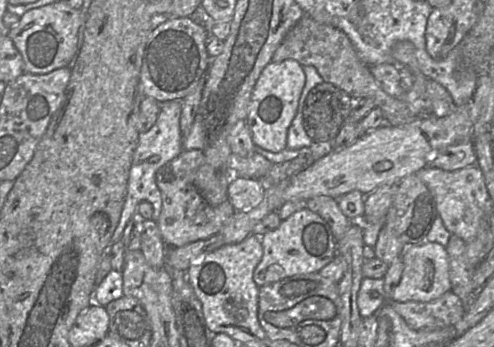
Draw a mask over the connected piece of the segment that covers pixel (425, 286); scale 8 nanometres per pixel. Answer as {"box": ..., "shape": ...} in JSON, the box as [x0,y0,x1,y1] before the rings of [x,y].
{"box":[388,242,450,303],"shape":[[[433,242],[405,247],[401,254],[403,272],[388,302],[427,303],[440,298],[450,290],[449,261],[446,249]]]}

